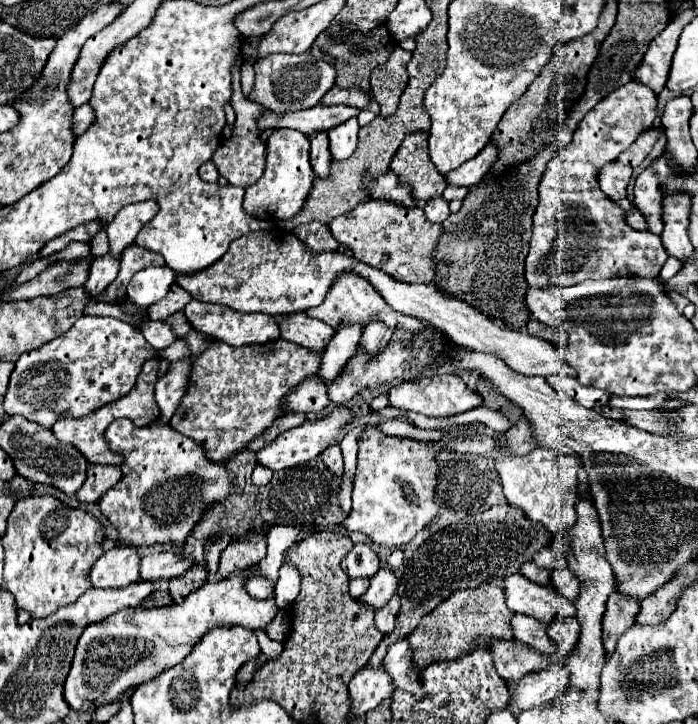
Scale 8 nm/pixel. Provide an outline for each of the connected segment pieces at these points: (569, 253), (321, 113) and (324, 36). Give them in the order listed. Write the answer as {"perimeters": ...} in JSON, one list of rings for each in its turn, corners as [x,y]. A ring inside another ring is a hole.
{"perimeters":[[[[628,82],[614,92],[610,92],[604,100],[600,100],[578,124],[574,138],[566,144],[546,166],[542,182],[540,182],[540,202],[534,212],[534,226],[530,238],[530,252],[526,258],[526,274],[530,286],[574,286],[584,280],[602,280],[614,276],[640,276],[640,278],[656,278],[666,262],[664,246],[660,244],[660,236],[650,232],[638,232],[626,224],[626,212],[600,192],[596,180],[596,168],[616,160],[630,144],[646,130],[652,128],[656,118],[656,94],[640,82]]],[[[318,104],[316,108],[290,112],[290,114],[264,110],[260,114],[260,120],[256,120],[256,124],[260,124],[260,128],[264,128],[264,130],[292,128],[292,130],[298,130],[304,134],[312,134],[312,132],[320,132],[320,130],[330,130],[330,128],[334,128],[334,126],[338,126],[358,114],[360,114],[360,108]]],[[[382,24],[380,28],[374,28],[372,32],[368,32],[368,36],[360,36],[358,32],[352,34],[352,40],[348,40],[346,44],[336,44],[336,42],[330,42],[330,28],[324,30],[316,42],[312,44],[310,48],[310,54],[316,56],[316,58],[322,58],[324,62],[330,62],[334,68],[336,68],[336,86],[340,88],[364,88],[368,90],[370,88],[370,72],[384,64],[392,52],[392,48],[396,46],[396,40],[392,40],[386,24]]]]}

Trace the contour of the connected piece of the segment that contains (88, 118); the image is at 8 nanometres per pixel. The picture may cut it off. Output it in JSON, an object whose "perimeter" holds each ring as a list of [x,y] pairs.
{"perimeter":[[[84,104],[74,110],[74,134],[76,136],[84,134],[92,122],[94,122],[94,110],[90,104]]]}

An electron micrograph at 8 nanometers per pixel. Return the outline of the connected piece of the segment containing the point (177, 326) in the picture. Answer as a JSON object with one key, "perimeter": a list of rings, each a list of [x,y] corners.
{"perimeter":[[[172,314],[168,320],[164,320],[172,330],[174,330],[174,336],[176,338],[182,338],[182,336],[186,336],[188,334],[188,330],[190,330],[190,326],[188,326],[188,320],[186,320],[186,316],[184,314]]]}

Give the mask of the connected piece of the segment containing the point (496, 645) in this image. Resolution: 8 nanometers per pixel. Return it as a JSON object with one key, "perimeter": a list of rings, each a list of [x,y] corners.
{"perimeter":[[[492,640],[490,652],[494,656],[494,668],[498,676],[506,682],[518,682],[520,678],[524,678],[524,674],[540,672],[550,664],[548,656],[538,654],[530,646],[516,640]]]}

